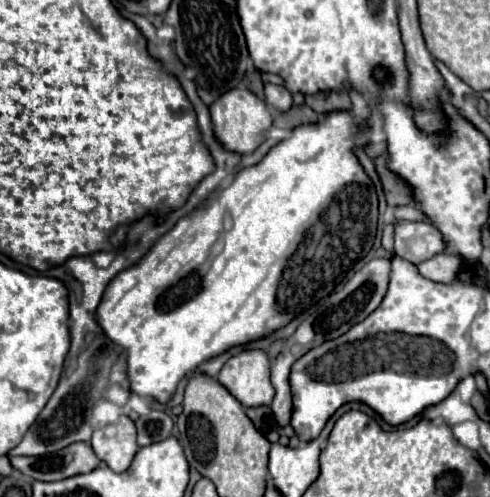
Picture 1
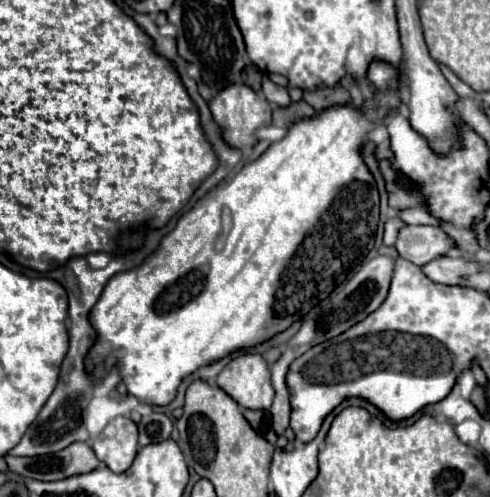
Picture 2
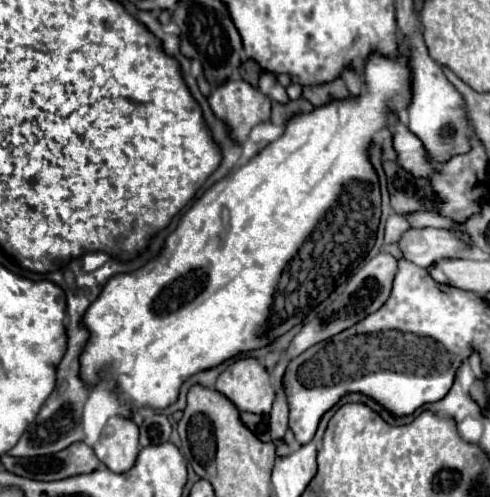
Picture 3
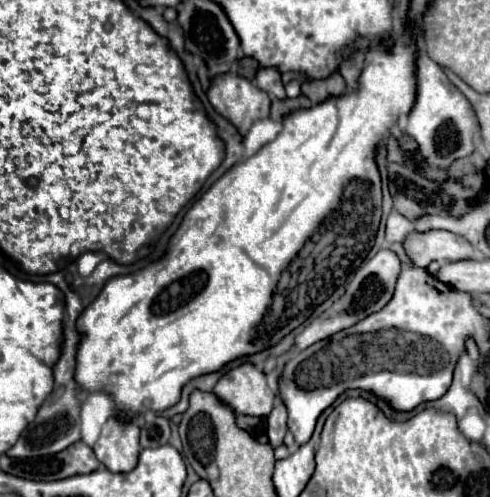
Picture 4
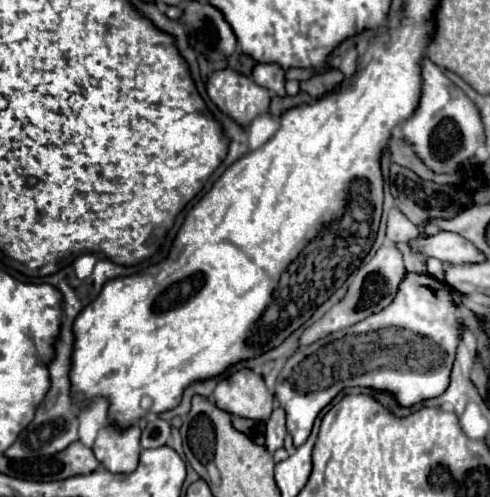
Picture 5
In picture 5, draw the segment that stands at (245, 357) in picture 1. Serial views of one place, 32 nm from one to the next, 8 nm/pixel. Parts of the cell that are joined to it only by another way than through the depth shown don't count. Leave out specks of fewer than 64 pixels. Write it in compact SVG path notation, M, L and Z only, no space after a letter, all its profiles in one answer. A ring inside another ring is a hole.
M242 368L218 382L212 394L218 408L232 416L252 420L268 420L274 408L274 396L266 388L264 378L250 368Z

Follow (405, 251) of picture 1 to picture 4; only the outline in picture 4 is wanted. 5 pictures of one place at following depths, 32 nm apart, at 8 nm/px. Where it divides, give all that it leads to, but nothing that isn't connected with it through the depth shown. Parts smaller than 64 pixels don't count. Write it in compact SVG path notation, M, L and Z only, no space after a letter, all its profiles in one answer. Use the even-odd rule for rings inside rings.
M448 230L412 232L404 238L404 250L408 258L420 268L428 268L428 264L434 260L456 262L472 258L472 244Z

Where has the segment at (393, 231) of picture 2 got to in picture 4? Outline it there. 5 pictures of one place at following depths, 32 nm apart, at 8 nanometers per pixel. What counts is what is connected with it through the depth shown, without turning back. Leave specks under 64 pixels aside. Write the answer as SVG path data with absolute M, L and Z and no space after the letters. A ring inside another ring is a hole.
M390 212L388 216L388 222L386 222L386 242L392 244L392 242L402 242L404 236L414 228L414 224L404 218L402 214L398 212Z

